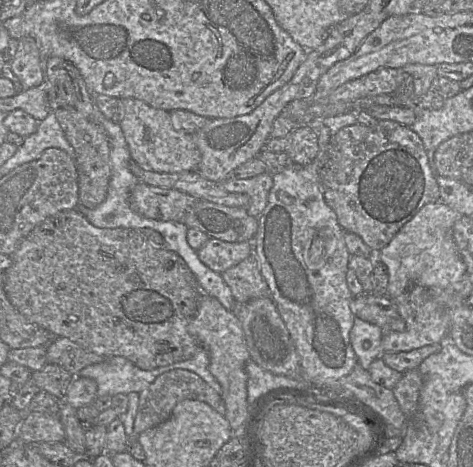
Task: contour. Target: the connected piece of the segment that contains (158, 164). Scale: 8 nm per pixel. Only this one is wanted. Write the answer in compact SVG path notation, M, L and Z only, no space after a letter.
M123 98L124 115L119 122L128 144L131 159L145 170L158 173L174 173L196 170L200 162L200 152L193 133L174 127L170 111L150 106L135 98Z

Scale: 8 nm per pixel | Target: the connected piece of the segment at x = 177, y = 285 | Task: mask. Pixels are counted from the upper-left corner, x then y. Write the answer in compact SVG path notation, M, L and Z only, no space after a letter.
M78 210L58 212L46 218L21 241L10 255L11 266L4 275L4 291L10 303L30 322L35 323L53 334L53 337L66 337L84 349L105 357L121 356L142 370L151 370L184 361L203 348L188 331L188 326L196 314L201 289L195 275L184 259L176 252L165 247L153 245L142 233L142 229L99 228L91 224Z

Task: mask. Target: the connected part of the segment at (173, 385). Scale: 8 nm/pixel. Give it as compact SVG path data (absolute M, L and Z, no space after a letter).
M172 369L157 376L155 380L139 393L139 403L134 419L133 434L139 435L147 429L166 421L176 406L185 399L199 400L210 405L218 413L225 415L225 402L221 394L208 385L198 374L187 369Z

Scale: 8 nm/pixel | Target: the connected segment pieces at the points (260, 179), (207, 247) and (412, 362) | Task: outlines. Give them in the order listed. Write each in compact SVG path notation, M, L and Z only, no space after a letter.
M266 172L245 179L227 178L220 183L229 192L248 195L249 203L246 210L251 216L258 217L267 205L268 194L274 184L274 179L272 174Z
M210 237L197 252L205 265L223 273L253 253L253 241L228 242Z
M446 335L439 343L423 346L410 351L383 352L382 360L387 366L404 373L411 369L416 369L427 357L440 352L442 347L454 343L450 336Z

